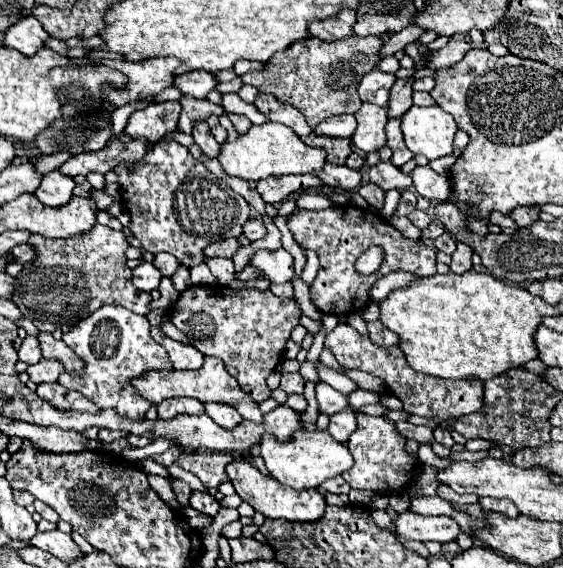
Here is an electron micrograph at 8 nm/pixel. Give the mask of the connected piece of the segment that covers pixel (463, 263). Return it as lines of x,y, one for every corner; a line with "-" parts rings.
458,242
458,244
456,244
456,252
452,254
450,270
452,270
452,272
458,272
458,274
468,272
468,270
472,268
470,258
472,258
472,250
470,250
470,246
466,246
466,244

